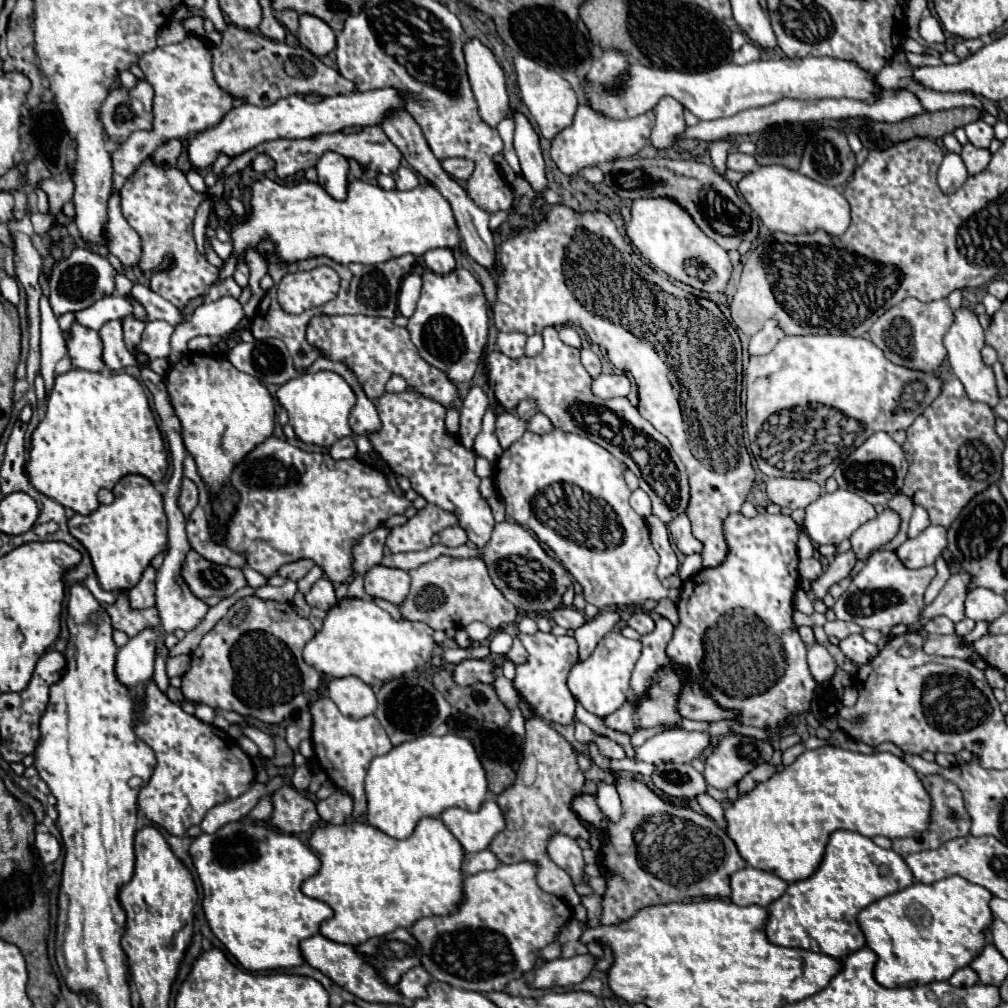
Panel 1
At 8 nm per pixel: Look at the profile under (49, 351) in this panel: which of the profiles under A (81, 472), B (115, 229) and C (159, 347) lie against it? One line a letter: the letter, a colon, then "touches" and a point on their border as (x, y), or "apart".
A: touches (51, 388)
B: apart
C: apart

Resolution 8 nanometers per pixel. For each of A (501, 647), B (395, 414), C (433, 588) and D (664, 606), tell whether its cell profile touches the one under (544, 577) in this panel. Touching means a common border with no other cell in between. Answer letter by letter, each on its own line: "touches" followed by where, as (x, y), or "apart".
A: apart
B: touches (489, 538)
C: touches (495, 586)
D: apart

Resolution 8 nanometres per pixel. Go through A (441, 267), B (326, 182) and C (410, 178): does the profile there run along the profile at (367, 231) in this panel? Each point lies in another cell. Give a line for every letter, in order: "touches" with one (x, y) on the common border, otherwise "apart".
A: touches (437, 247)
B: touches (332, 195)
C: touches (406, 190)

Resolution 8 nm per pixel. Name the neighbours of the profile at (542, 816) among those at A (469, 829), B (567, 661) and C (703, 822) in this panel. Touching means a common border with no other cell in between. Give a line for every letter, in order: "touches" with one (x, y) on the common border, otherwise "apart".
A: touches (504, 818)
B: touches (543, 718)
C: touches (575, 811)

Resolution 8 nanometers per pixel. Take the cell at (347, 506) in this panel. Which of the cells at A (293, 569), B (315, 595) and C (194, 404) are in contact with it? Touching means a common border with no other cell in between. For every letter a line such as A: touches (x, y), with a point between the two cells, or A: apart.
A: touches (294, 561)
B: touches (330, 580)
C: touches (247, 454)

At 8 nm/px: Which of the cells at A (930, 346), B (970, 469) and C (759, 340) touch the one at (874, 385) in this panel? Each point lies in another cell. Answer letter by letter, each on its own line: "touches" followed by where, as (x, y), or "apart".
A: touches (897, 363)
B: touches (929, 404)
C: touches (771, 350)

